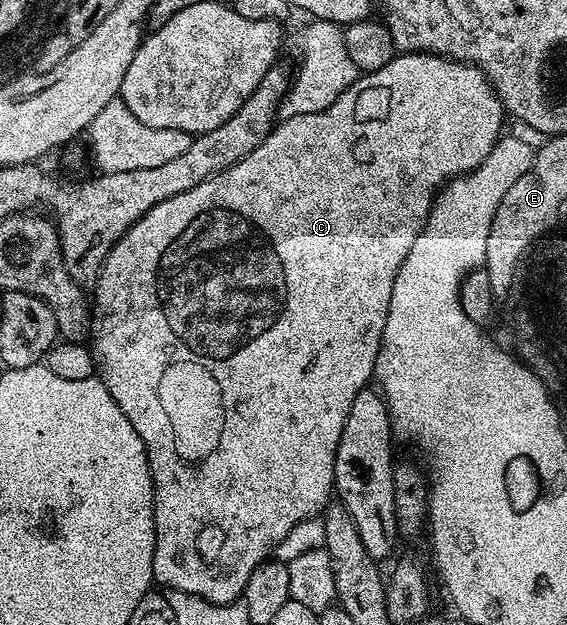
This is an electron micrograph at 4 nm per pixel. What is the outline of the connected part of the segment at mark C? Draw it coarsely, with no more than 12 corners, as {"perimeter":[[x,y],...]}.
{"perimeter":[[398,53],[111,248],[153,580],[335,494],[395,276],[502,137]]}

